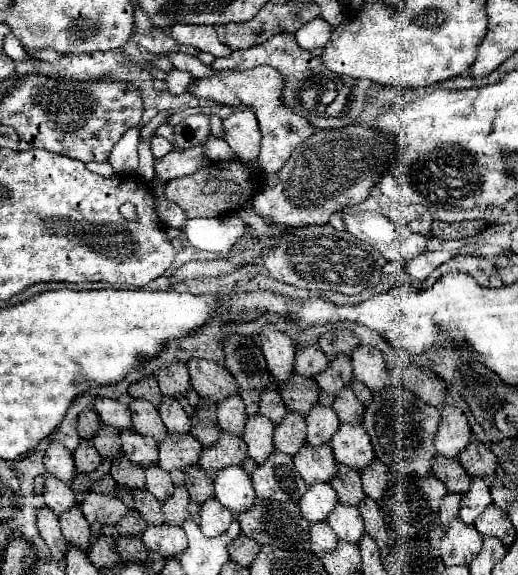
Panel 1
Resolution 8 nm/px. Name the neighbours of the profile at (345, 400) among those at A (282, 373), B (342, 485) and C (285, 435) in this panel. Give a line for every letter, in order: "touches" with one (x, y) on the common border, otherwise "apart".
A: apart
B: apart
C: apart

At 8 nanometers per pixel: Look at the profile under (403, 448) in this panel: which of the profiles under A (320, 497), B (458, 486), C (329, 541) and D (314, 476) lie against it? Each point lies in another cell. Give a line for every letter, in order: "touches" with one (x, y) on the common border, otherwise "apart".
A: apart
B: touches (433, 463)
C: apart
D: apart

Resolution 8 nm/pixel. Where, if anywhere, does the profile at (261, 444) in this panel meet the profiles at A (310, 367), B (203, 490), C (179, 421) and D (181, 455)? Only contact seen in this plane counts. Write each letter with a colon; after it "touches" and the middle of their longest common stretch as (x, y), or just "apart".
A: apart
B: apart
C: apart
D: apart

